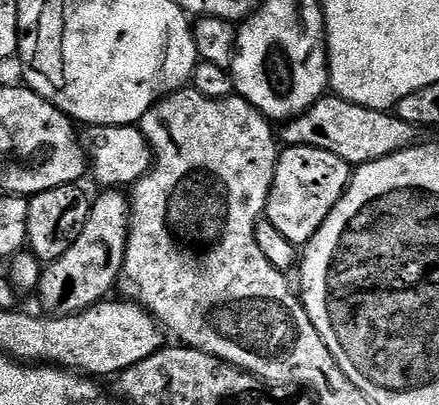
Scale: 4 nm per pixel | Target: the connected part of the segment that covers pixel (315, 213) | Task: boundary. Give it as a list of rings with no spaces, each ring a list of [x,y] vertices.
[[[288,145],[278,153],[264,217],[287,238],[289,244],[304,246],[341,200],[352,180],[352,173],[353,166],[329,150]]]

